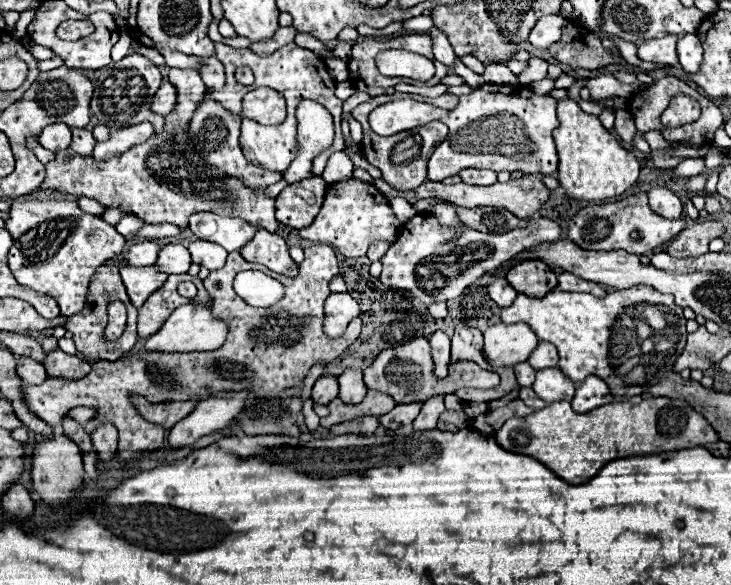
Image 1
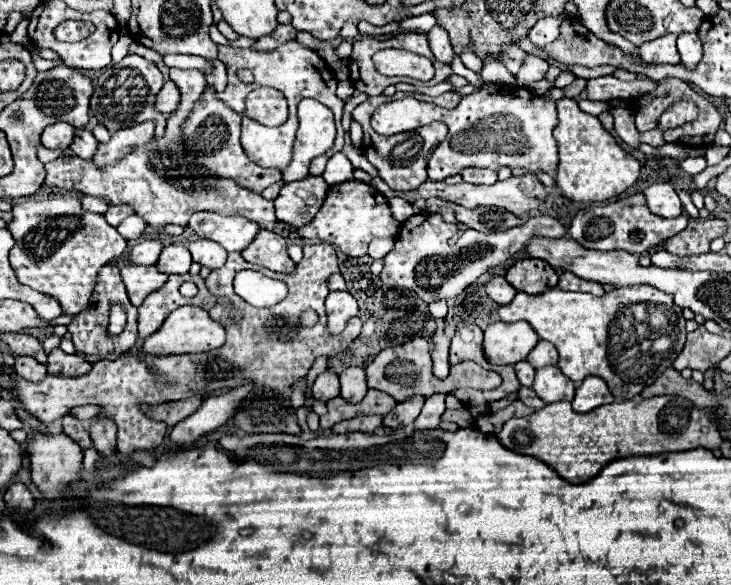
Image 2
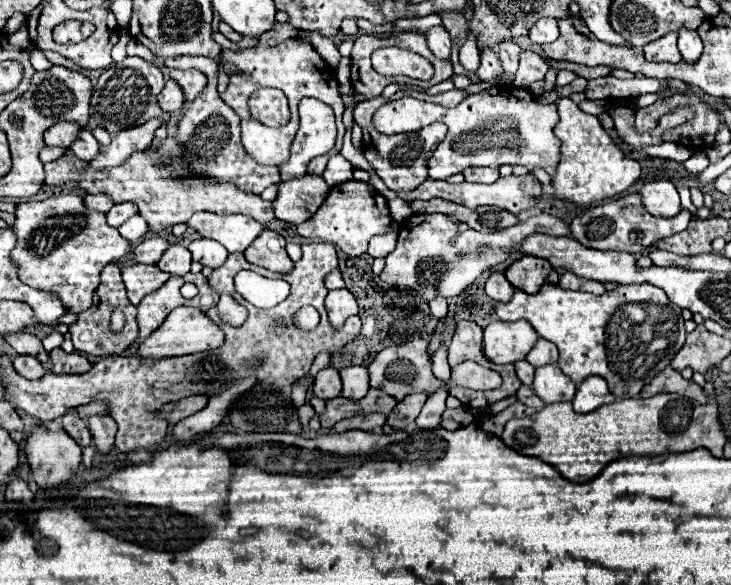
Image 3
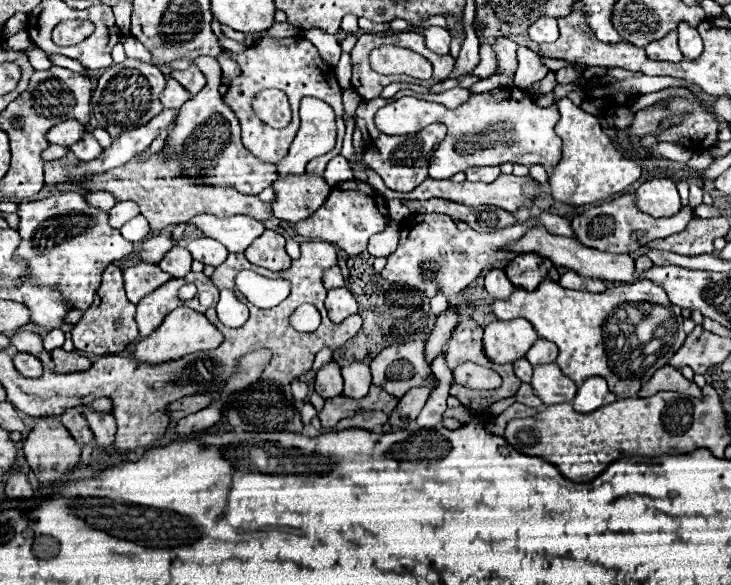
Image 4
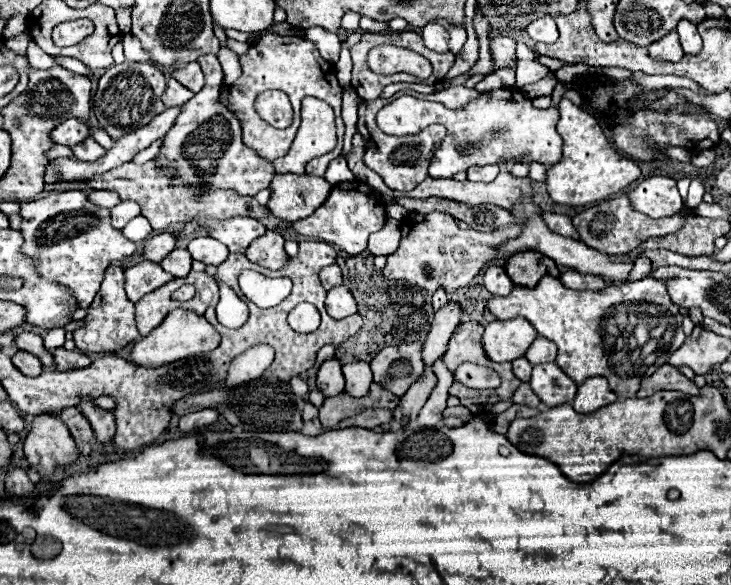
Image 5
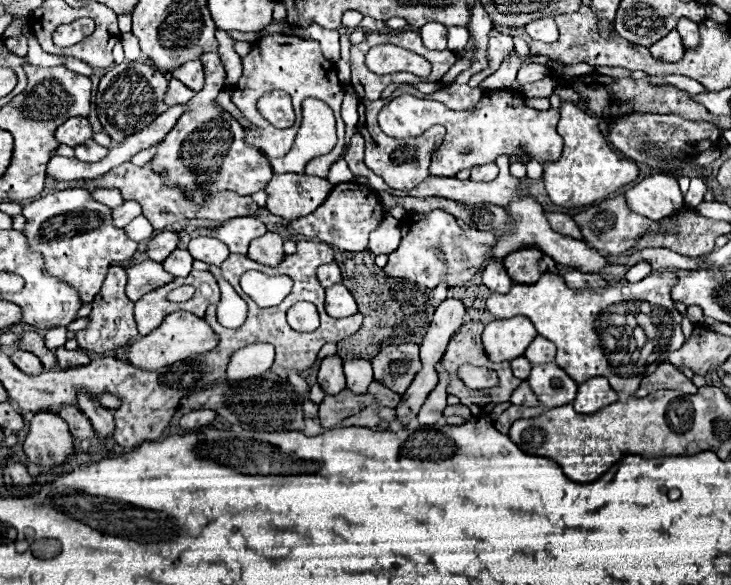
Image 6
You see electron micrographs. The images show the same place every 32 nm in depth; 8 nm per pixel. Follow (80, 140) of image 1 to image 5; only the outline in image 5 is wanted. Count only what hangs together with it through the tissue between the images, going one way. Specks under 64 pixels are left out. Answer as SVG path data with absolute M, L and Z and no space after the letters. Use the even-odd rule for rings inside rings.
M88 136L84 142L80 142L80 144L76 144L76 146L72 146L72 152L76 154L76 158L78 160L84 160L84 162L94 162L94 160L98 160L100 156L104 156L104 148L92 138L92 136Z

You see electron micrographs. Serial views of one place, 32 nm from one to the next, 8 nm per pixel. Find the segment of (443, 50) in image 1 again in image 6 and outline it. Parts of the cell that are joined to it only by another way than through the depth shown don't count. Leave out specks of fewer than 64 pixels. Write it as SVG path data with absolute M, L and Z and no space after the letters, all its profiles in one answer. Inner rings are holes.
M440 22L424 24L424 28L420 28L420 34L422 34L422 40L424 40L426 48L430 48L430 50L444 50L446 48L448 30Z

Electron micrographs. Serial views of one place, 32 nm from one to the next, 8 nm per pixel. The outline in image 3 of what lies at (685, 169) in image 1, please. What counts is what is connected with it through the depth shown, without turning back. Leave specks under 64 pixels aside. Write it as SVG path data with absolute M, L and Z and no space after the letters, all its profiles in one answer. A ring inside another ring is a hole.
M698 154L698 156L692 156L692 158L688 158L686 162L682 162L684 164L684 168L690 172L690 174L700 174L710 162L708 162L708 158L706 158L706 154Z

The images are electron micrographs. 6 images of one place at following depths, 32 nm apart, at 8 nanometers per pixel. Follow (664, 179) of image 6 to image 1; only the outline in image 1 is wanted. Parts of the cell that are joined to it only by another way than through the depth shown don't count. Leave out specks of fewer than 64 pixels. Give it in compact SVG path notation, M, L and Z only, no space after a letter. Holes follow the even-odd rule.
M660 186L660 188L648 190L648 202L650 202L650 208L656 214L660 214L660 216L664 216L668 220L678 220L684 214L680 198L668 188Z

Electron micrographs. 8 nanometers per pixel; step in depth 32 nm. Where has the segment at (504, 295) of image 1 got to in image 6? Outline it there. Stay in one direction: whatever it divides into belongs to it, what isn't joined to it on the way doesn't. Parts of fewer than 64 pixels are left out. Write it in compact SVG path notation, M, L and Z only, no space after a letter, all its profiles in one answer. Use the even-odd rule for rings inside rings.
M492 260L484 272L482 272L482 280L484 280L484 286L490 290L490 292L508 292L508 288L512 288L512 280L510 276L506 274L506 268L502 264L498 264L496 260Z

